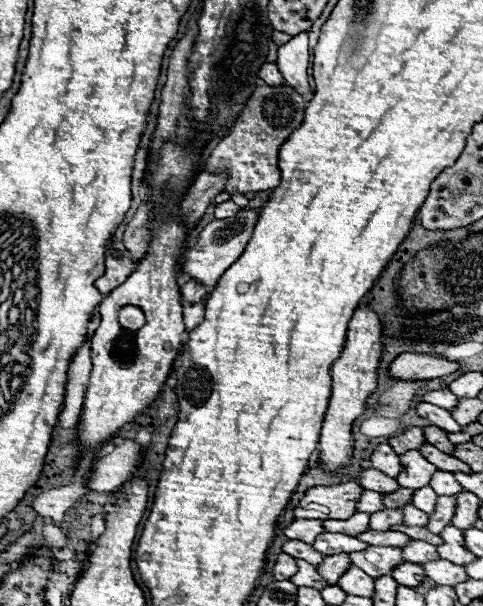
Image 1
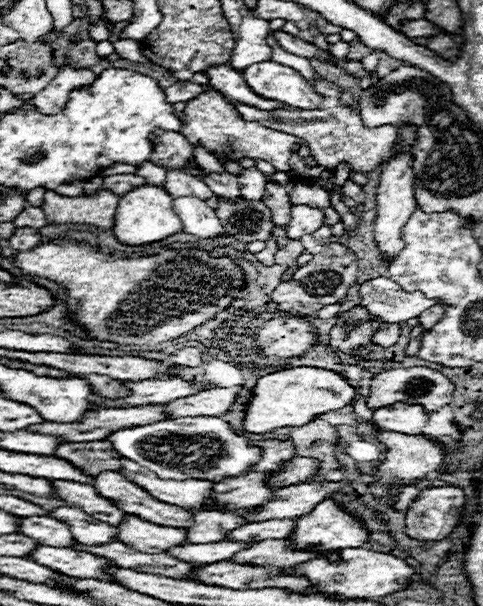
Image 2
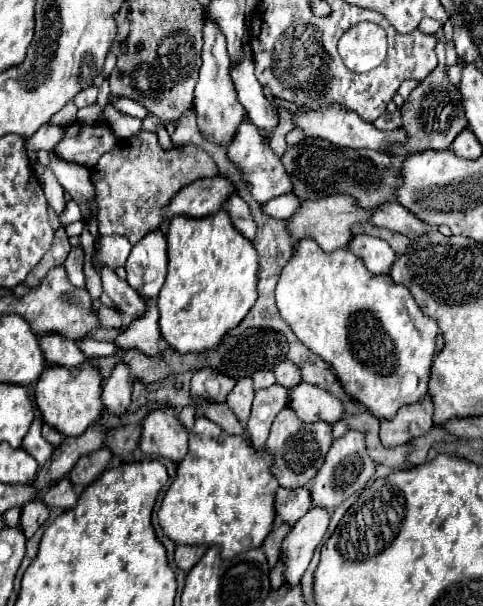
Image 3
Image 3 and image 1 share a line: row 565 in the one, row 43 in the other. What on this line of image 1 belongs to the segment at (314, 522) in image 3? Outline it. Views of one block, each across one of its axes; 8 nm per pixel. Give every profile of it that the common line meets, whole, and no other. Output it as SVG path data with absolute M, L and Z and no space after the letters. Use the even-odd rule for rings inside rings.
M308 32L296 34L290 42L282 44L278 48L278 68L286 80L296 92L306 94L310 90L308 86Z

